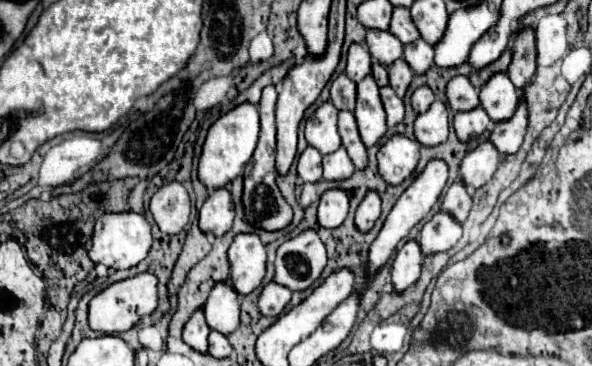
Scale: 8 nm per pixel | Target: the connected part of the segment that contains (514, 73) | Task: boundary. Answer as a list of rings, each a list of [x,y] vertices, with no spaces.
[[[522,28],[512,46],[512,62],[508,66],[508,78],[512,84],[522,90],[536,72],[536,38],[532,28]]]

